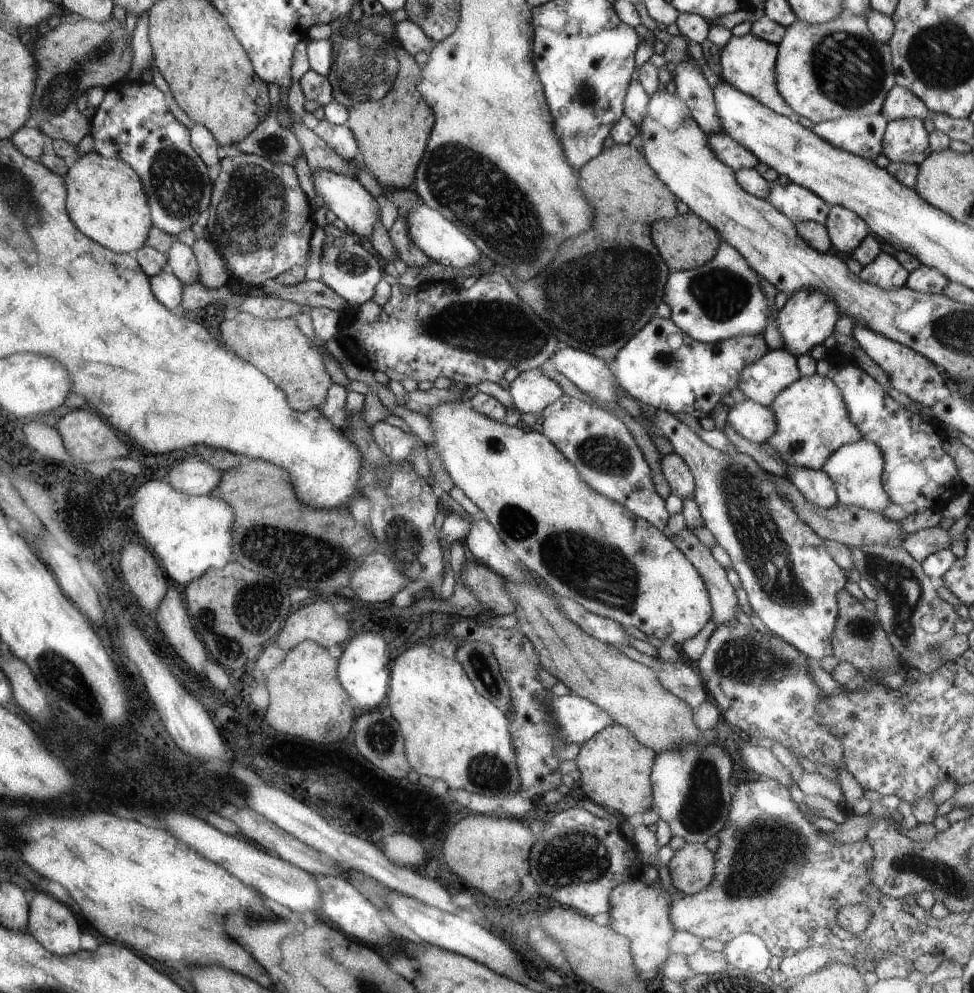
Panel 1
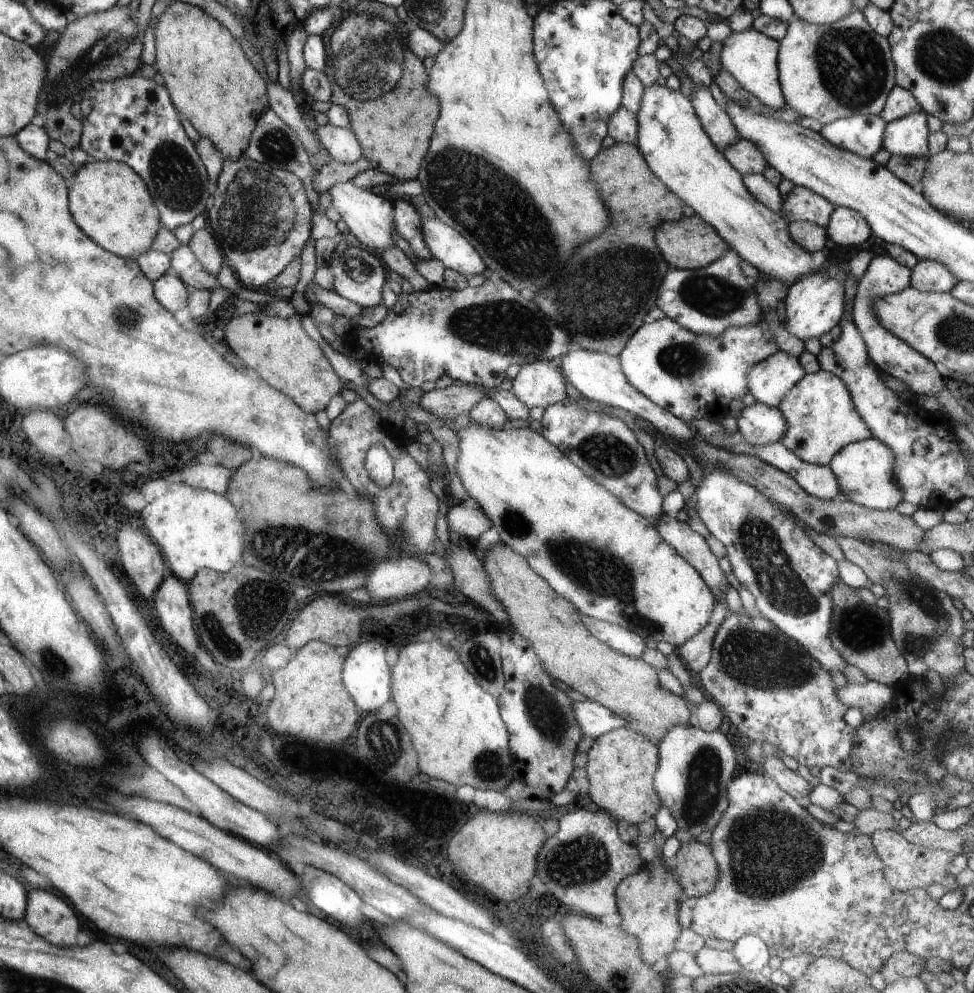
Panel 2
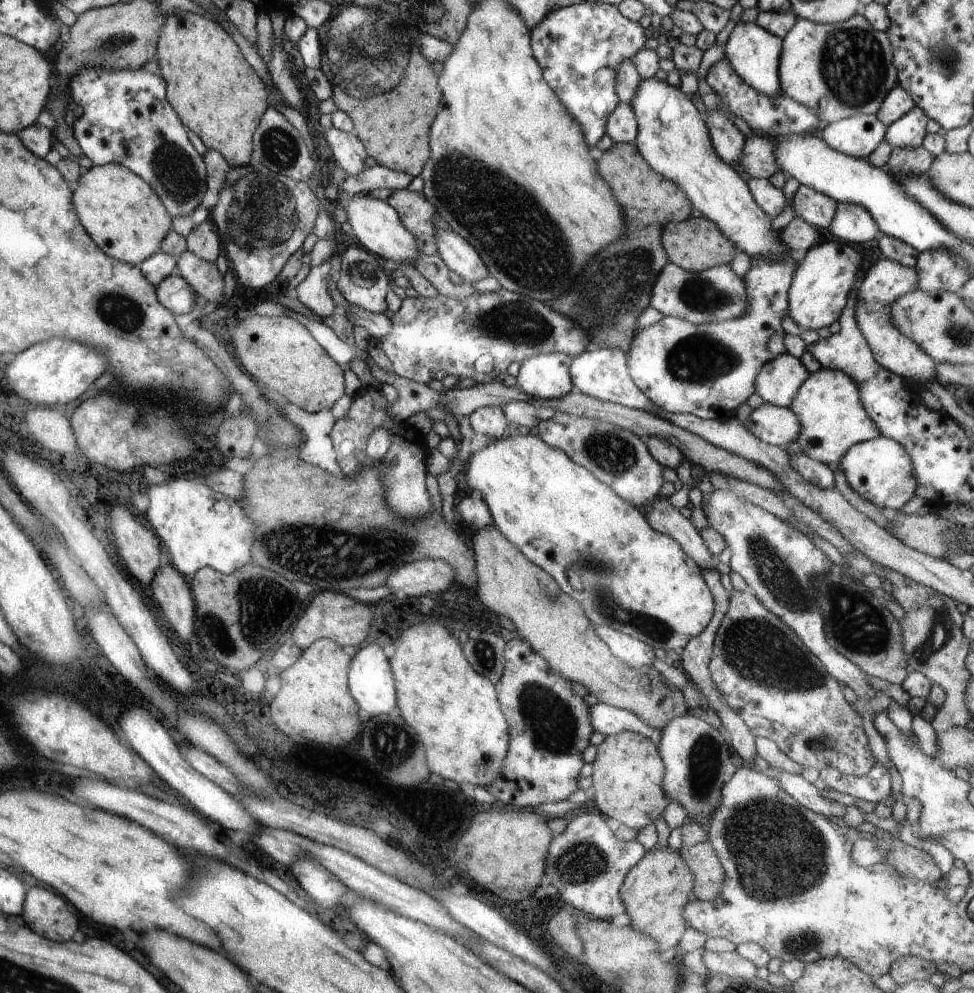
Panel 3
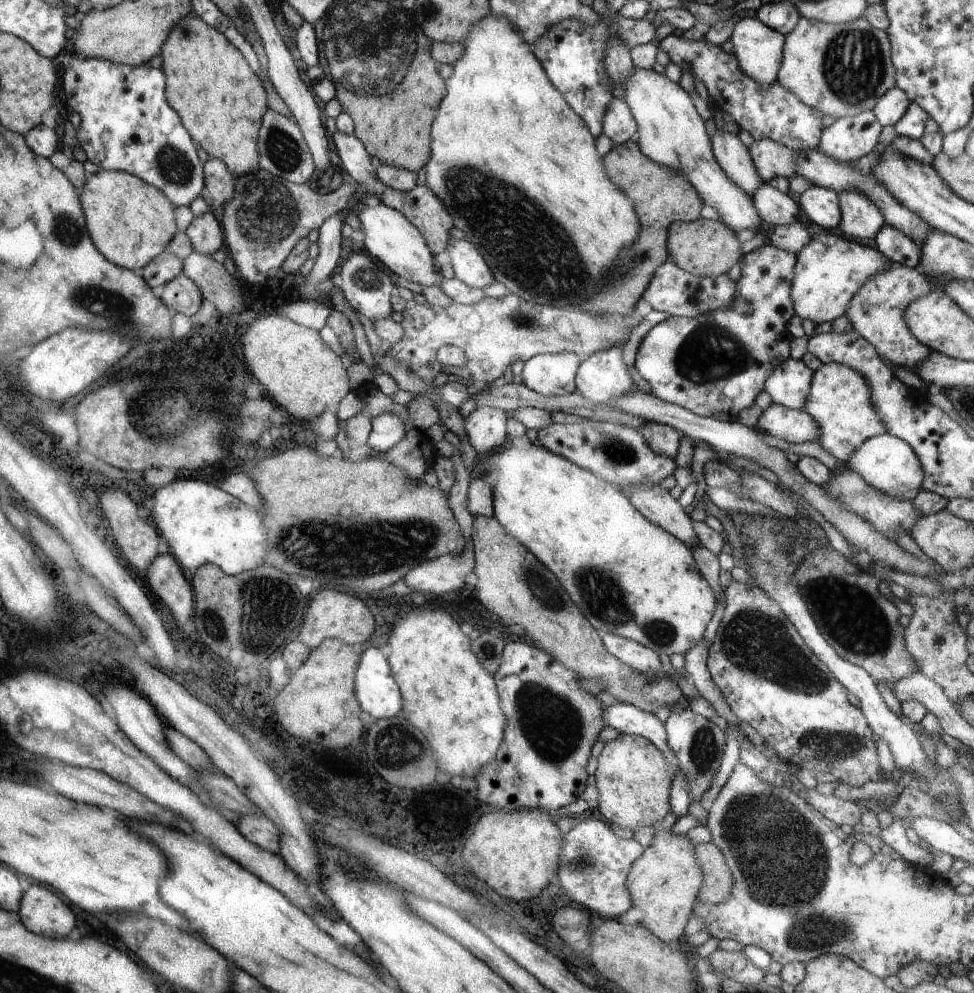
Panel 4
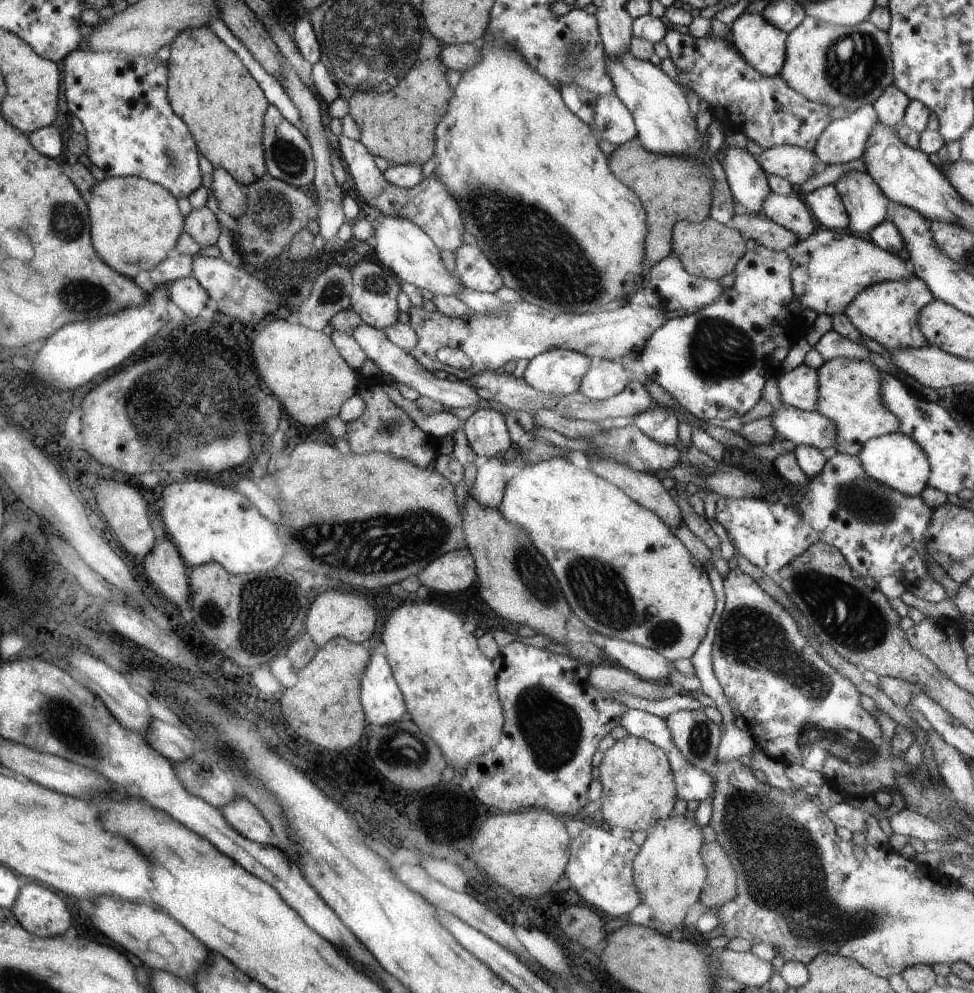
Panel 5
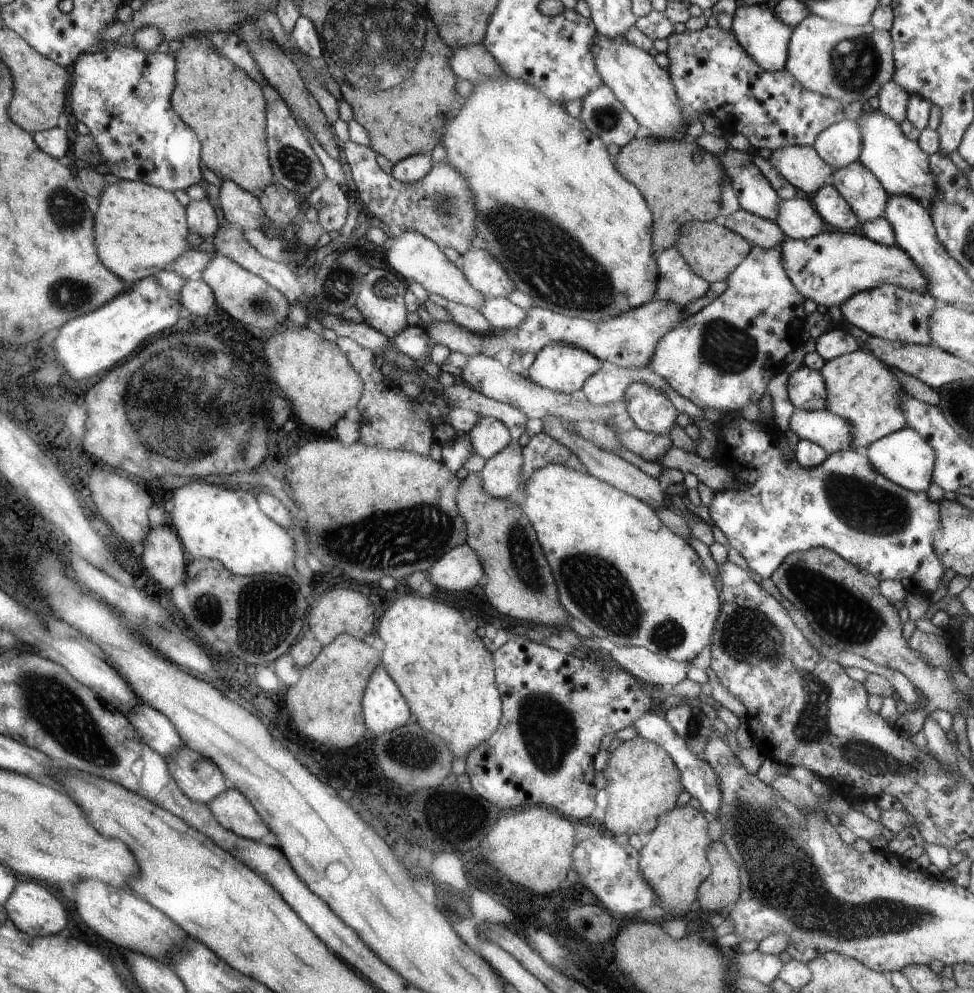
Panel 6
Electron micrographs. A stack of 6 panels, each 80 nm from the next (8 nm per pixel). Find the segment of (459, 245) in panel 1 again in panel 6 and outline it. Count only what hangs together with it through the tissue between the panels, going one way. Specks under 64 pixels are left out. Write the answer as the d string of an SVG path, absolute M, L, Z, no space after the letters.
M471 248L461 256L459 264L468 280L488 298L507 298L517 289L504 264L488 250Z

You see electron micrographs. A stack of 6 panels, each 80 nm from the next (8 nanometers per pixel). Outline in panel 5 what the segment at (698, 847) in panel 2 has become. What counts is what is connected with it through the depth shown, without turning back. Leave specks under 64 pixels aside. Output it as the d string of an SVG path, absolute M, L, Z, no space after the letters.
M718 841L704 843L701 853L708 874L699 904L716 910L737 897L737 872Z

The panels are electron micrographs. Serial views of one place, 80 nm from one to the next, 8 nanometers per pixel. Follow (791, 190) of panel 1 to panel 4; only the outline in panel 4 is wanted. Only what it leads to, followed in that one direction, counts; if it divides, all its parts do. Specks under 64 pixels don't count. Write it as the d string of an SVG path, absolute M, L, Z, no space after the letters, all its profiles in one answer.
M813 185L801 193L799 205L803 218L810 227L838 232L841 208L835 190Z

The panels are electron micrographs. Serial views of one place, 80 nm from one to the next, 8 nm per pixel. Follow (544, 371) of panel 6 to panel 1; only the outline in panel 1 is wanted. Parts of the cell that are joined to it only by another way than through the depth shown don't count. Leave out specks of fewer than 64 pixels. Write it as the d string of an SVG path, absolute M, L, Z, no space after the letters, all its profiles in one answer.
M541 367L522 371L510 384L510 394L518 412L537 414L556 402L564 391Z

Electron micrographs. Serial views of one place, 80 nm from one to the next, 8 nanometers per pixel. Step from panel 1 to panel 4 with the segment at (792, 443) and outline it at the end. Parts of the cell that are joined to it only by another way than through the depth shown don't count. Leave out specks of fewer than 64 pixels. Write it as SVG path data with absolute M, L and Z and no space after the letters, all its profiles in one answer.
M826 363L813 371L804 410L820 423L817 442L843 463L865 440L887 432L887 424L884 424L872 404L868 379L856 369L843 364Z

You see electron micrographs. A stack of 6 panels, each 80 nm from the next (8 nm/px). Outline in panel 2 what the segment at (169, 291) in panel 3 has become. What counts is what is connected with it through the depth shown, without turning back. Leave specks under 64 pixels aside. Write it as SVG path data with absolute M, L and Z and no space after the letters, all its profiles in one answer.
M171 271L154 282L154 293L159 303L172 312L186 308L189 292L184 281Z

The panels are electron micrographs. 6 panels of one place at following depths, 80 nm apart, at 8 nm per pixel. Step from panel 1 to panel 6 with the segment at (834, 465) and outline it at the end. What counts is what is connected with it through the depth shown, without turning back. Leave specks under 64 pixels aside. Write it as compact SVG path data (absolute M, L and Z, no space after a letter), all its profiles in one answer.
M906 427L902 430L886 435L884 438L873 442L863 452L871 460L872 466L882 476L912 492L927 491L932 484L933 470L935 467L935 450L932 445L919 432Z

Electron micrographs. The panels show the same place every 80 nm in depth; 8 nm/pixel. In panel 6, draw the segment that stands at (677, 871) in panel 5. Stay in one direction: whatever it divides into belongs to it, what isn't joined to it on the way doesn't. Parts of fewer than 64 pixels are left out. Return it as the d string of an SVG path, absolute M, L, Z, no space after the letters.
M689 804L677 806L660 815L650 840L639 851L640 872L657 892L664 915L684 914L697 899L699 886L710 874L711 864L707 857L707 848L712 842L708 833L709 821L710 816L702 809Z

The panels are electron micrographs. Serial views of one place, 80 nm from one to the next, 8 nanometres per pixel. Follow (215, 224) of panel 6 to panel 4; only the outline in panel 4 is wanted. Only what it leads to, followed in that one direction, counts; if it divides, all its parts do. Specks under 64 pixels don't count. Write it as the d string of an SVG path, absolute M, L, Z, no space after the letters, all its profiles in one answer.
M212 210L195 216L184 231L191 240L194 251L205 255L211 256L225 244L221 222Z

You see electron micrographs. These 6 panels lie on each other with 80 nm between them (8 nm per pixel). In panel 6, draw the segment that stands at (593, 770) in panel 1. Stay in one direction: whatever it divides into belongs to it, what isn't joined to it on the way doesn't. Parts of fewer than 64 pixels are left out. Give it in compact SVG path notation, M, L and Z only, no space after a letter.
M634 737L624 741L611 752L606 769L609 803L600 816L601 821L613 837L622 834L644 834L658 826L658 818L676 808L676 800L683 791L678 767L666 749L644 737Z

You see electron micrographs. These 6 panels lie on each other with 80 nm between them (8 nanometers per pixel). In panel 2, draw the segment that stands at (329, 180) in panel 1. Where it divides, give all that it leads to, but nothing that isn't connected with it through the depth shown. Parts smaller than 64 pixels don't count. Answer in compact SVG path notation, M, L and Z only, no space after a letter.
M352 181L336 183L329 192L332 195L332 204L341 214L341 219L347 224L347 236L357 245L372 250L375 254L396 246L394 233L397 233L396 208L392 201L382 195L373 193L371 189L361 189Z

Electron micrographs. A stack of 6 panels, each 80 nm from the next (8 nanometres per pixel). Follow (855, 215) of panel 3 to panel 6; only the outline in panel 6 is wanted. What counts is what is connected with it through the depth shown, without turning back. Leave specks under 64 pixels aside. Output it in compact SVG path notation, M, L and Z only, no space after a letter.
M859 160L835 169L830 182L852 207L860 224L882 217L888 192Z

